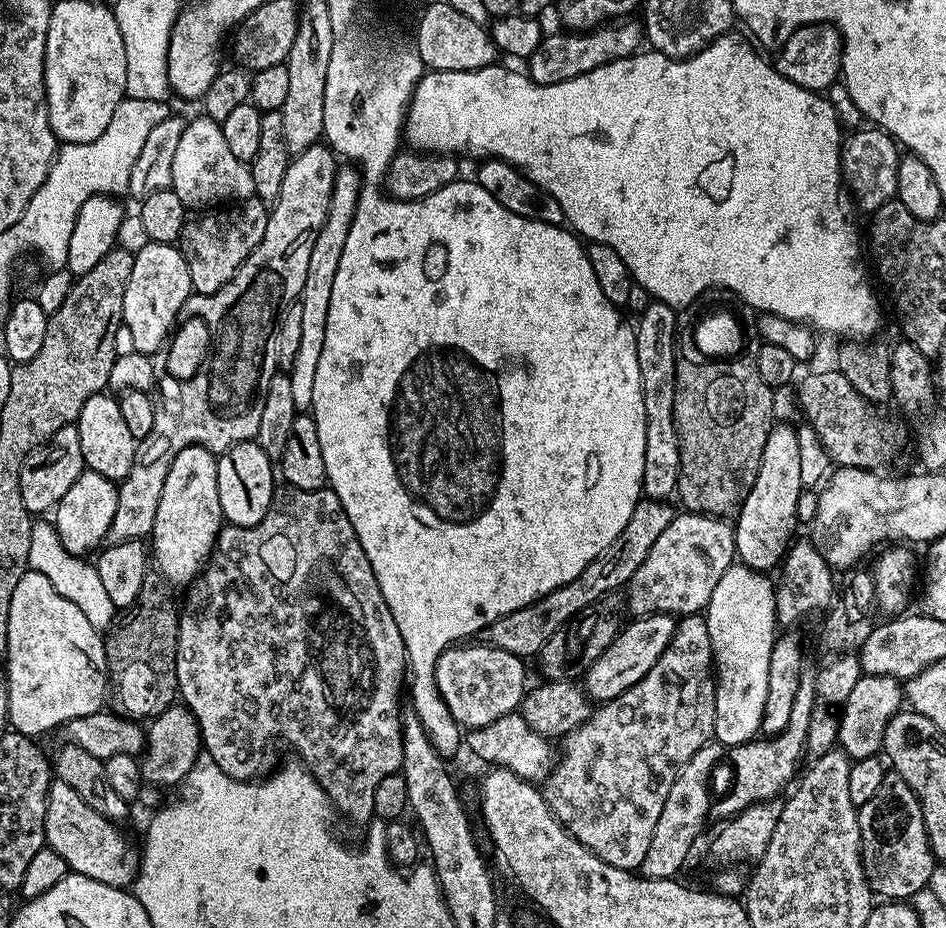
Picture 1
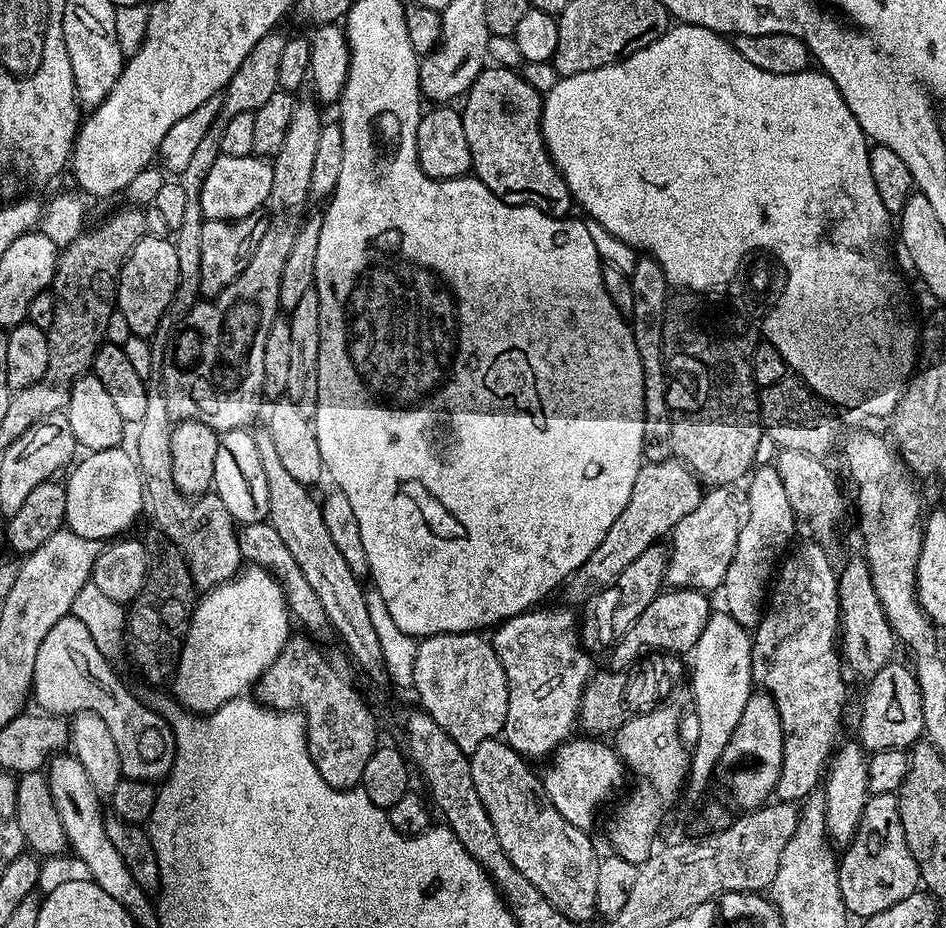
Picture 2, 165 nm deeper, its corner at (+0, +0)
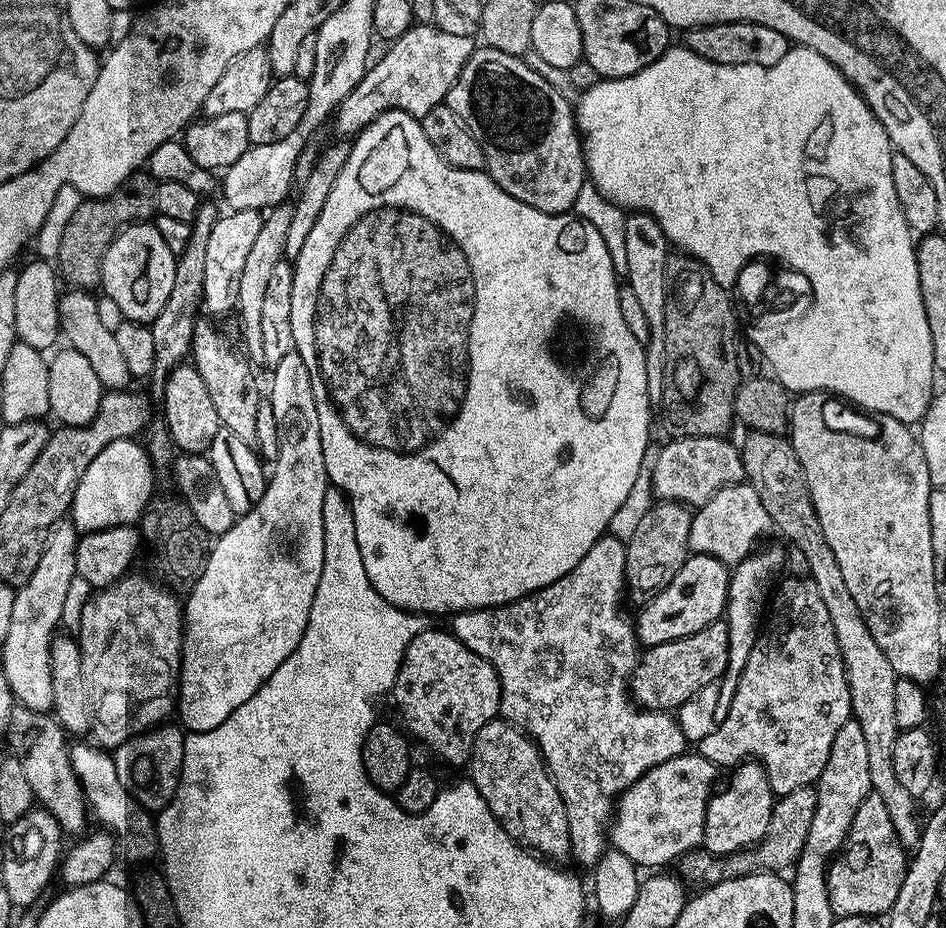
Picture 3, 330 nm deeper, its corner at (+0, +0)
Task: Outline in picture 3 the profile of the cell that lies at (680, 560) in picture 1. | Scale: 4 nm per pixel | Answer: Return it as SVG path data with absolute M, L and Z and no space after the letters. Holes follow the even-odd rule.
M747 482L731 484L718 490L718 494L710 498L710 502L695 509L688 547L693 553L713 556L724 564L735 566L752 555L754 549L761 543L760 536L766 535L768 528L772 527L772 519L766 514L766 506L762 506L762 497L756 487Z

